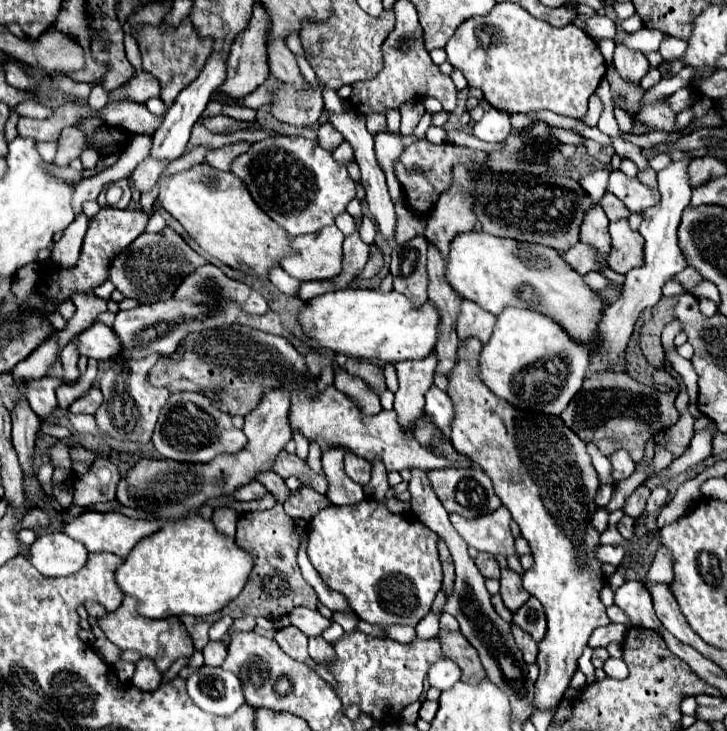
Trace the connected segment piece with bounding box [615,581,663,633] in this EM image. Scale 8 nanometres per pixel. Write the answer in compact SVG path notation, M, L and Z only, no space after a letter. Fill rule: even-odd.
M625 581L619 589L617 589L617 599L615 605L621 607L629 617L633 625L645 627L645 629L653 629L657 633L661 633L663 625L657 619L655 611L653 611L653 603L651 603L651 595L647 591L647 587L643 587L641 581Z

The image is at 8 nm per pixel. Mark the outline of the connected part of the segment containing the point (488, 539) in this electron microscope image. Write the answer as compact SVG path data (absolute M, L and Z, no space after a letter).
M505 506L495 509L485 517L459 517L457 513L451 515L453 527L459 535L467 541L467 545L475 547L477 551L485 551L491 555L515 555L514 537L510 530L512 517Z

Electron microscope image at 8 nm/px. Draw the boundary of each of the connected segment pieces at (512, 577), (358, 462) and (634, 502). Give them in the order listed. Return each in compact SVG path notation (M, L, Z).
M503 569L501 571L501 597L503 597L503 603L507 605L507 609L511 613L515 613L515 609L519 609L531 595L523 589L521 575L517 575L511 569Z
M353 455L353 461L345 461L345 473L359 485L367 485L371 479L371 463Z
M645 485L637 487L627 499L625 499L625 505L623 505L623 513L637 519L641 513L643 513L643 505L647 503L647 497L649 497L649 489Z

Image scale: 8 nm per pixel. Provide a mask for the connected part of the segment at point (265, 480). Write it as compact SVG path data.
M267 471L267 473L263 473L263 475L259 475L257 477L267 489L269 489L269 493L275 497L275 501L277 503L285 503L287 499L289 499L289 495L291 495L291 491L287 489L287 485L285 485L285 479L283 477L279 477L277 473L273 473L273 471Z

